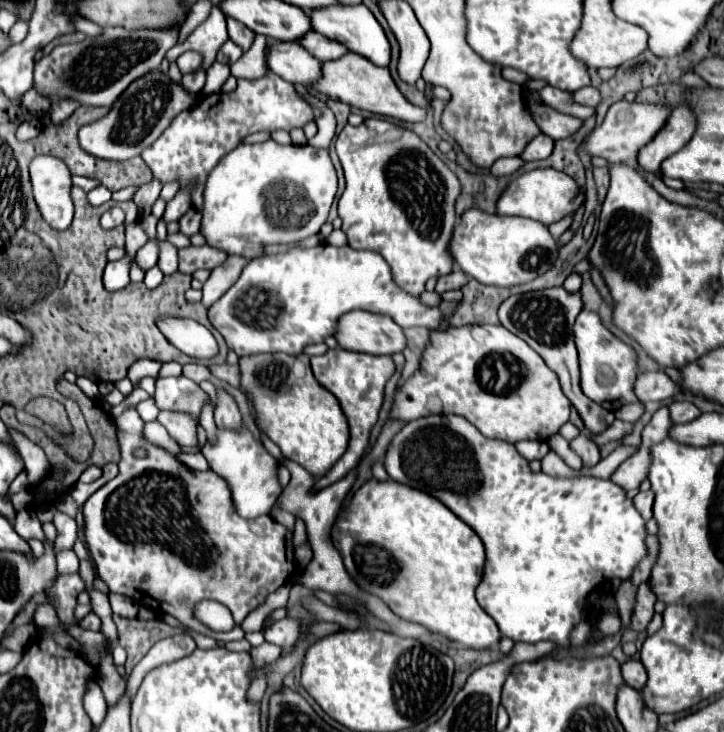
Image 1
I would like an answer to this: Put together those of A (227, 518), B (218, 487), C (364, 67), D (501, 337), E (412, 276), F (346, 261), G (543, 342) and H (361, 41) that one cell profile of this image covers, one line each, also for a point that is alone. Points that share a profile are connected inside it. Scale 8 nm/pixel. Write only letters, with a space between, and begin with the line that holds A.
A B
C
D
E
F
G
H

